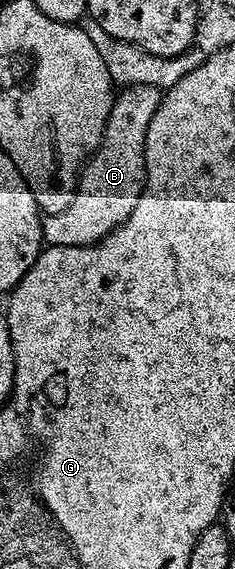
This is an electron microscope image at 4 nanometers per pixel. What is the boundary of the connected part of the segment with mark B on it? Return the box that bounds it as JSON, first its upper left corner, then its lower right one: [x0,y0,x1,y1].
[42,84,163,247]

